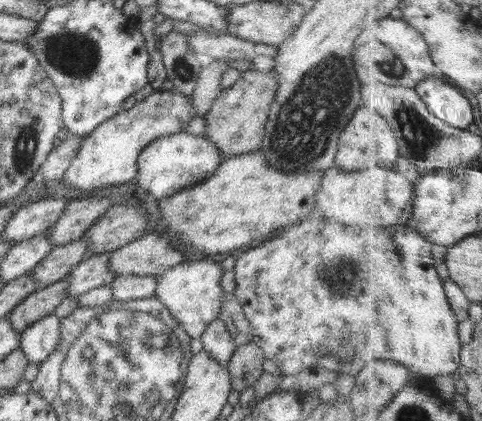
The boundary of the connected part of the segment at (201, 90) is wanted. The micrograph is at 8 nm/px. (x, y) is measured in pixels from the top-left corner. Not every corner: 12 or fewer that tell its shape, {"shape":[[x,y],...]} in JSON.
{"shape":[[214,58],[200,71],[190,96],[196,116],[206,115],[230,68]]}

